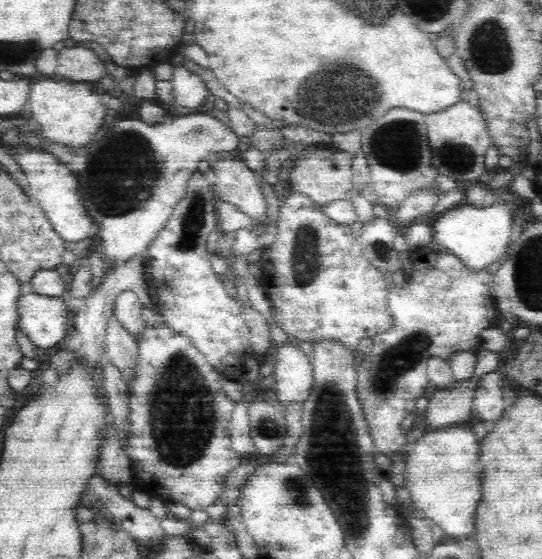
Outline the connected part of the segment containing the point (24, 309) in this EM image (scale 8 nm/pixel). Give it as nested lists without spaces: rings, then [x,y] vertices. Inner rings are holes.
[[[34,291],[21,295],[17,302],[21,313],[20,329],[39,349],[50,348],[64,339],[70,319],[62,296]]]

